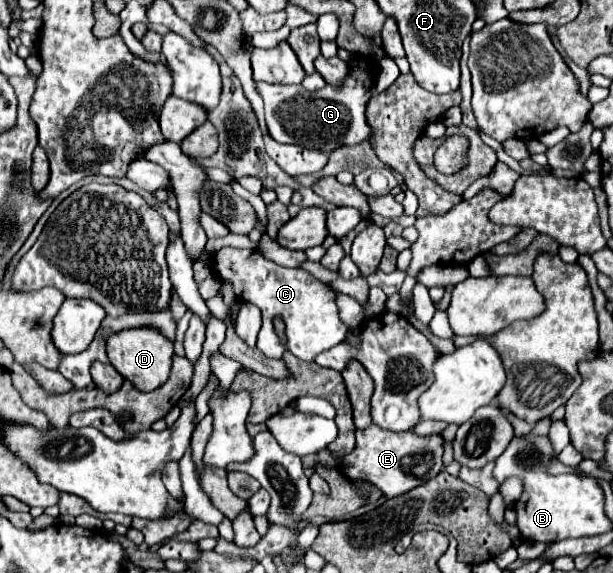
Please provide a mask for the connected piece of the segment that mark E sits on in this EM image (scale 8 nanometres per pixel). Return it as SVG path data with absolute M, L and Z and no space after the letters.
M378 426L356 430L356 448L344 456L344 472L352 480L370 480L384 496L400 496L442 470L442 434L416 436L414 432L390 432Z

